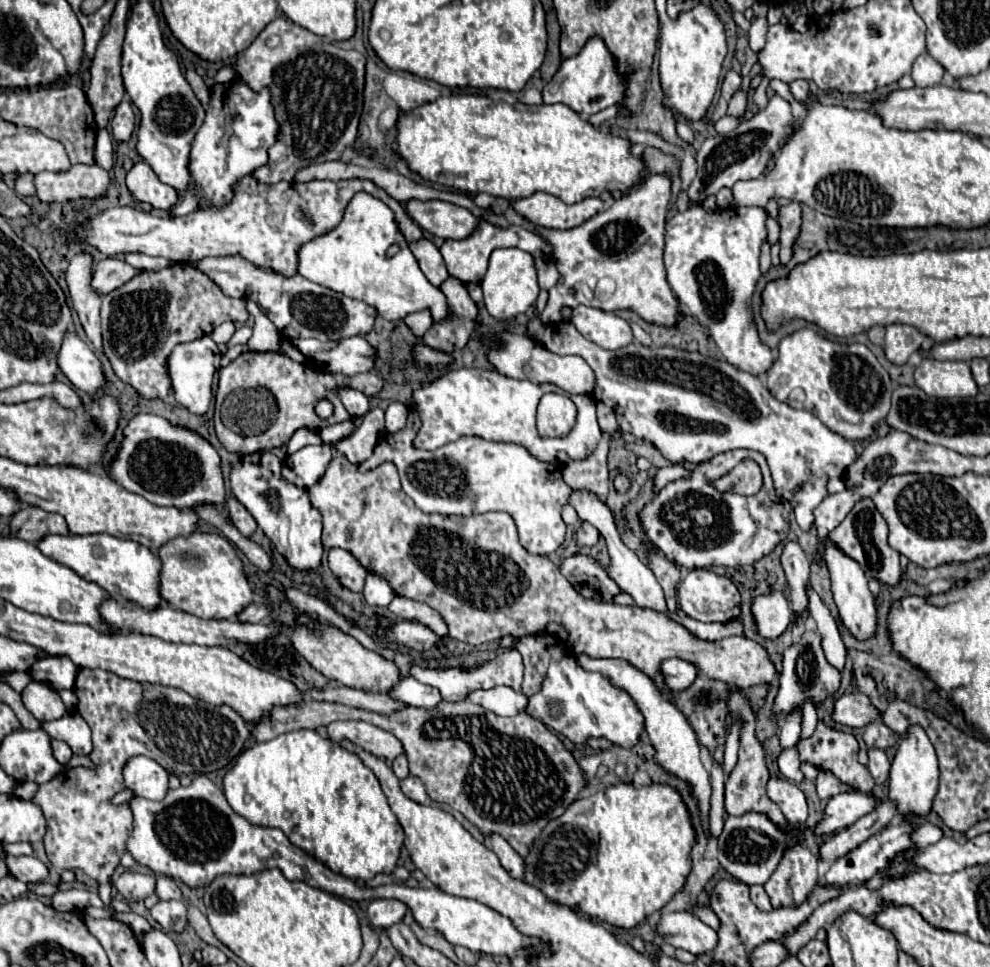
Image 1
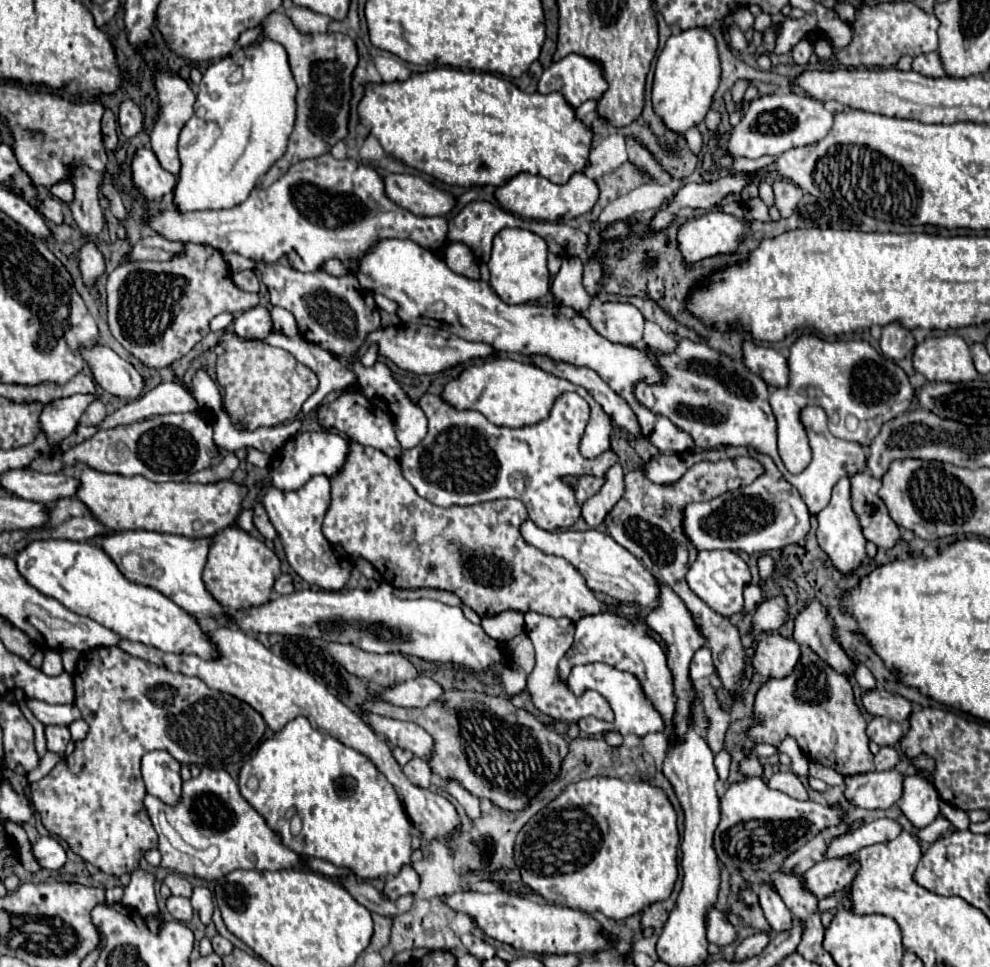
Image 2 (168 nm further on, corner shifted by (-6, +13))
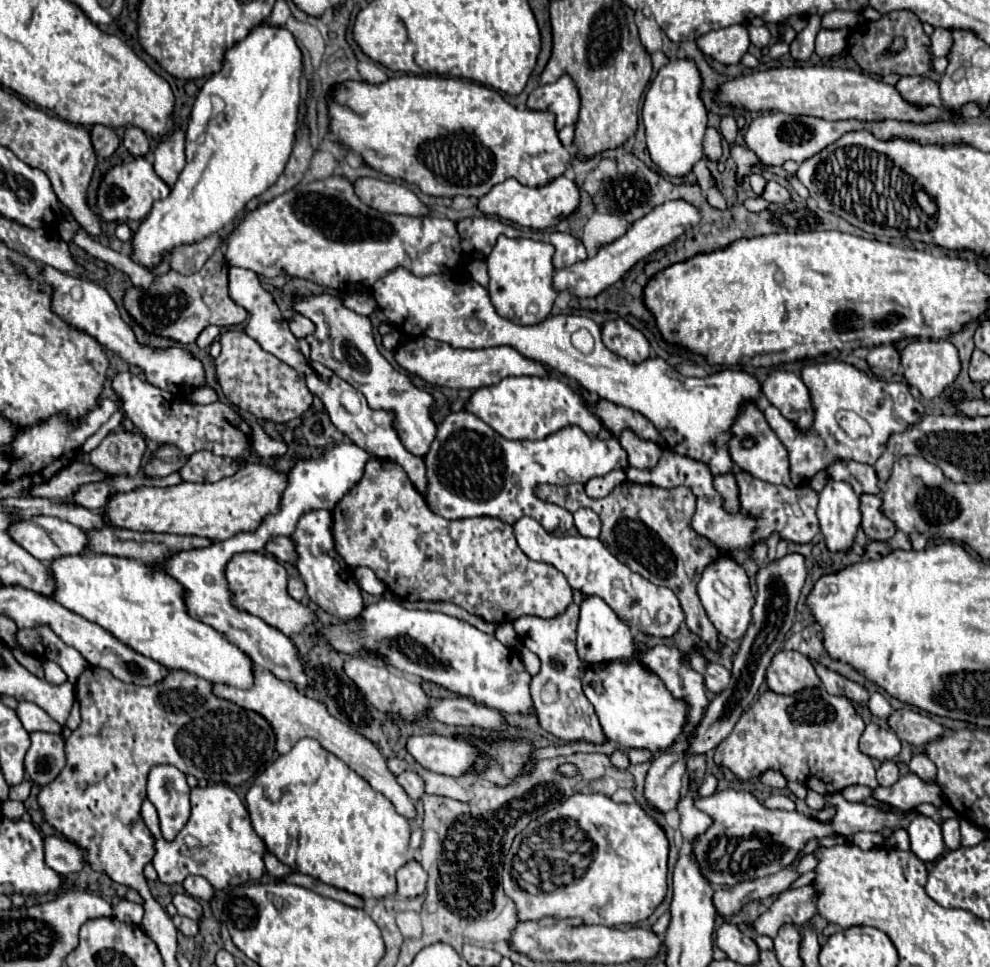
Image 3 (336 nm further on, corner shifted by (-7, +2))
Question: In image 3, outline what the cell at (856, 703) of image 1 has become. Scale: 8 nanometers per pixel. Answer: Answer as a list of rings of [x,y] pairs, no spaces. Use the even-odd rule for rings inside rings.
[[[912,709],[894,711],[888,717],[888,725],[900,737],[900,741],[908,741],[912,747],[926,747],[944,735],[944,727],[940,723]]]

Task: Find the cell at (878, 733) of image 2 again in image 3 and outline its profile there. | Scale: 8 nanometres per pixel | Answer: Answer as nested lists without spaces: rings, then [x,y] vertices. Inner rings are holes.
[[[876,723],[866,725],[860,737],[860,751],[872,759],[894,759],[900,753],[900,739],[892,729],[880,727]]]

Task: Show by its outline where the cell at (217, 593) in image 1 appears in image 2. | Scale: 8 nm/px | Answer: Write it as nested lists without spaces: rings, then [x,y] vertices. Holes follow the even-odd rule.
[[[227,526],[211,536],[207,566],[203,570],[203,582],[211,596],[229,610],[241,610],[249,606],[265,604],[271,598],[275,576],[279,574],[279,558],[263,542],[253,538],[241,528]]]

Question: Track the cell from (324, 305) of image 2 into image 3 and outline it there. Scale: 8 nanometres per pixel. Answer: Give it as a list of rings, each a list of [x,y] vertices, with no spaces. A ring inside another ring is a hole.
[[[310,295],[302,297],[296,303],[296,311],[304,317],[312,319],[316,331],[312,333],[314,339],[306,339],[310,345],[312,361],[320,361],[334,369],[344,381],[356,387],[368,401],[370,409],[384,409],[396,413],[396,429],[404,447],[418,457],[424,457],[430,449],[430,443],[436,439],[436,423],[432,421],[430,407],[434,405],[434,397],[418,389],[410,377],[398,369],[394,369],[378,351],[374,343],[374,329],[368,317],[362,317],[350,309],[346,309],[334,295]]]

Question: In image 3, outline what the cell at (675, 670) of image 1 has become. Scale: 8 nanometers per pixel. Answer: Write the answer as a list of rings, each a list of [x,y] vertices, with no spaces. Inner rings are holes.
[[[708,663],[704,681],[712,693],[722,693],[730,683],[730,671],[726,667],[722,667],[720,663]]]

